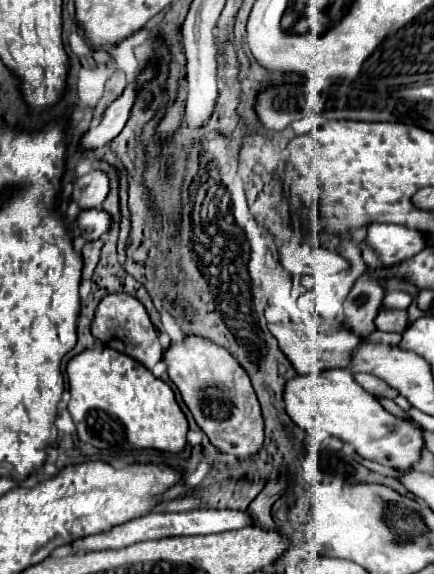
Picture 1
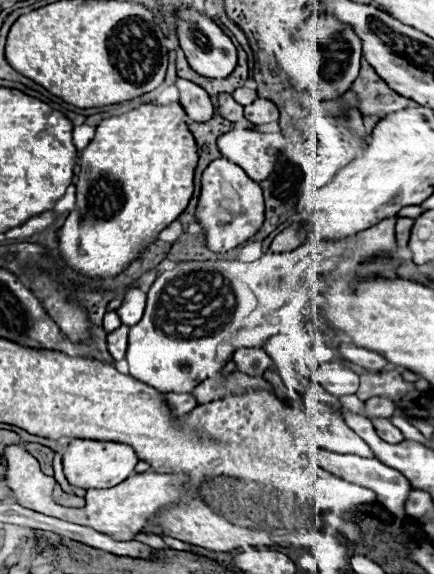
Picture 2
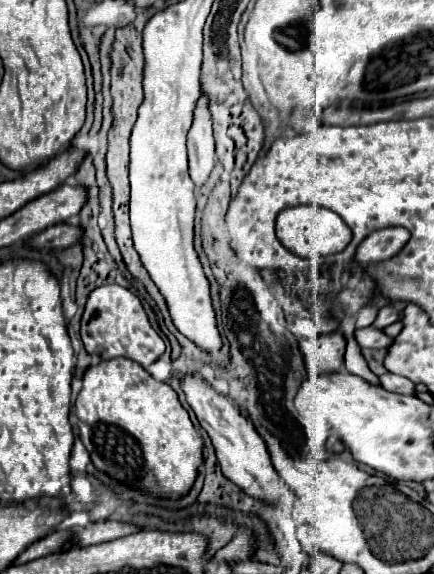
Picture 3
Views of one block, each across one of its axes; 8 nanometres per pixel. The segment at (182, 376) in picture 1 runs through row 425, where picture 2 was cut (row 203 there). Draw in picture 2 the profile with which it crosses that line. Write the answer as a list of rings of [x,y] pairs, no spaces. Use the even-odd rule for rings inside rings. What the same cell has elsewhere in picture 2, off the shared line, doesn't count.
[[[226,158],[214,160],[200,176],[200,196],[196,206],[196,220],[202,224],[204,246],[212,252],[228,252],[252,238],[264,224],[264,200],[262,190],[252,182],[240,166],[234,166]]]

